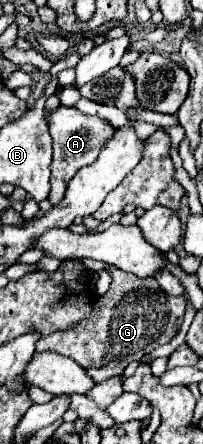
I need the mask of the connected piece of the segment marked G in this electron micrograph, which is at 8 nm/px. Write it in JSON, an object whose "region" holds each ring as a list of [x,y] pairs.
{"region":[[[106,267],[106,271],[110,273],[112,283],[110,283],[110,289],[94,301],[92,315],[86,317],[84,321],[72,325],[72,329],[56,331],[52,335],[42,337],[36,343],[36,351],[56,351],[64,357],[72,357],[94,379],[94,383],[102,383],[102,381],[110,379],[112,375],[120,375],[126,369],[128,363],[140,361],[144,355],[152,353],[154,343],[160,343],[160,345],[168,343],[176,335],[176,331],[182,323],[182,317],[184,317],[184,309],[186,309],[186,299],[184,297],[172,297],[168,293],[154,291],[154,287],[160,287],[160,285],[152,277],[140,279],[132,273],[124,273],[116,267]]]}

